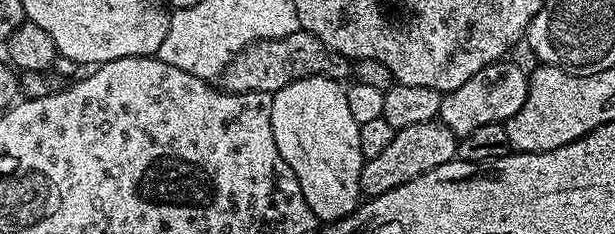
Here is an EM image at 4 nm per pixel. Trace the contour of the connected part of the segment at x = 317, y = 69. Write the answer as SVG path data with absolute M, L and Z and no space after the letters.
M297 31L269 41L256 41L238 54L218 78L219 88L226 93L277 93L282 87L307 77L328 77L343 82L350 73L350 61L332 52L315 37Z

